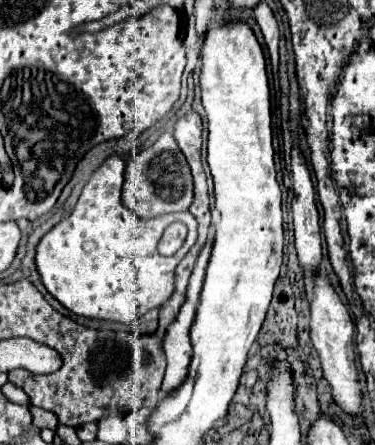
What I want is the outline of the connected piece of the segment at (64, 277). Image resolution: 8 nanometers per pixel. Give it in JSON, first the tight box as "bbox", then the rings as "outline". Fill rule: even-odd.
{"bbox":[37,154,197,324],"outline":[[[113,154],[101,164],[91,180],[83,186],[81,198],[75,206],[75,210],[63,218],[53,230],[49,230],[37,244],[37,272],[41,274],[43,286],[47,292],[57,298],[67,310],[89,316],[89,318],[103,318],[103,320],[117,320],[119,323],[130,324],[141,318],[149,310],[160,307],[174,291],[174,272],[181,258],[189,252],[189,248],[197,240],[197,220],[189,212],[173,212],[173,214],[161,214],[155,218],[141,220],[135,212],[123,206],[121,202],[121,188],[123,188],[123,170],[125,160],[123,154]],[[171,222],[183,222],[189,230],[185,244],[173,254],[173,256],[161,256],[157,252],[157,242],[163,234],[163,230]]]}

